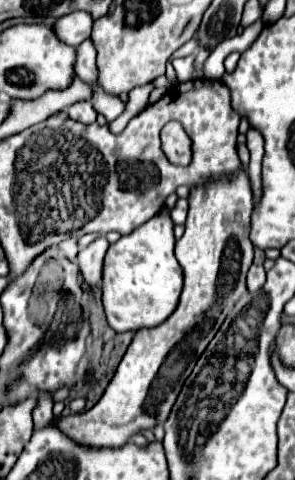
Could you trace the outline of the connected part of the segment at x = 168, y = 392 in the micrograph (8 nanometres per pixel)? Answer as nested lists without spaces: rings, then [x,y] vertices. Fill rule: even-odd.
[[[238,172],[238,176],[230,176],[230,180],[216,180],[216,184],[210,184],[206,188],[192,188],[190,190],[190,210],[186,218],[186,232],[176,242],[176,258],[184,270],[184,290],[180,296],[180,304],[174,310],[174,314],[154,328],[142,328],[134,334],[132,344],[128,346],[122,362],[118,364],[118,370],[108,384],[106,392],[102,394],[100,402],[80,414],[68,414],[54,418],[52,426],[60,428],[68,438],[72,438],[80,446],[88,448],[122,448],[130,442],[134,434],[140,434],[142,430],[154,430],[158,424],[166,422],[166,416],[170,414],[180,388],[184,380],[190,376],[198,356],[206,350],[208,342],[218,332],[222,320],[228,316],[230,308],[236,304],[236,300],[246,292],[246,272],[254,259],[254,246],[248,240],[250,234],[250,216],[254,210],[252,202],[252,190],[250,180],[246,172]],[[226,220],[232,220],[228,226]],[[222,224],[222,236],[224,246],[222,250],[216,246],[216,230]]]

